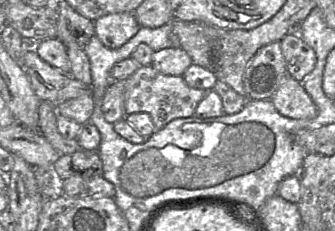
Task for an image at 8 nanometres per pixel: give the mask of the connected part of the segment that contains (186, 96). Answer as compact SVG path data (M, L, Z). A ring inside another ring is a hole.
M151 65L142 66L124 80L125 113L148 113L155 129L160 130L169 122L178 118L189 118L195 115L195 110L208 91L190 87L183 76L165 75Z

